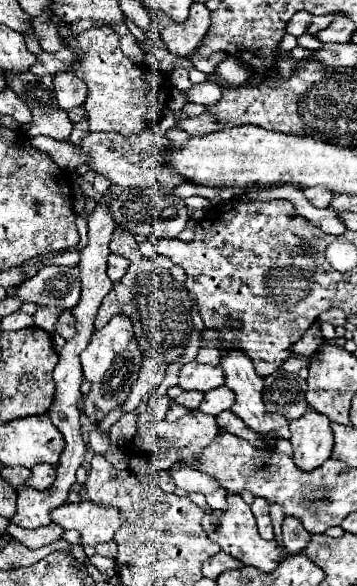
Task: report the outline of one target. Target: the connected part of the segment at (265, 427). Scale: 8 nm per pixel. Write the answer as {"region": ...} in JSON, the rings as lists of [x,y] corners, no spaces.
{"region":[[[206,330],[206,340],[208,342],[214,342],[220,352],[222,352],[222,370],[226,374],[226,386],[236,394],[236,400],[232,404],[232,412],[246,424],[246,428],[262,434],[262,436],[274,436],[274,438],[284,438],[288,440],[290,438],[290,428],[288,428],[288,420],[282,418],[280,414],[270,414],[266,412],[264,408],[264,402],[262,402],[262,390],[264,390],[264,382],[262,378],[256,374],[254,370],[254,364],[250,362],[250,358],[246,358],[246,354],[242,350],[224,350],[222,348],[222,340],[218,338],[218,332],[216,330]]]}

